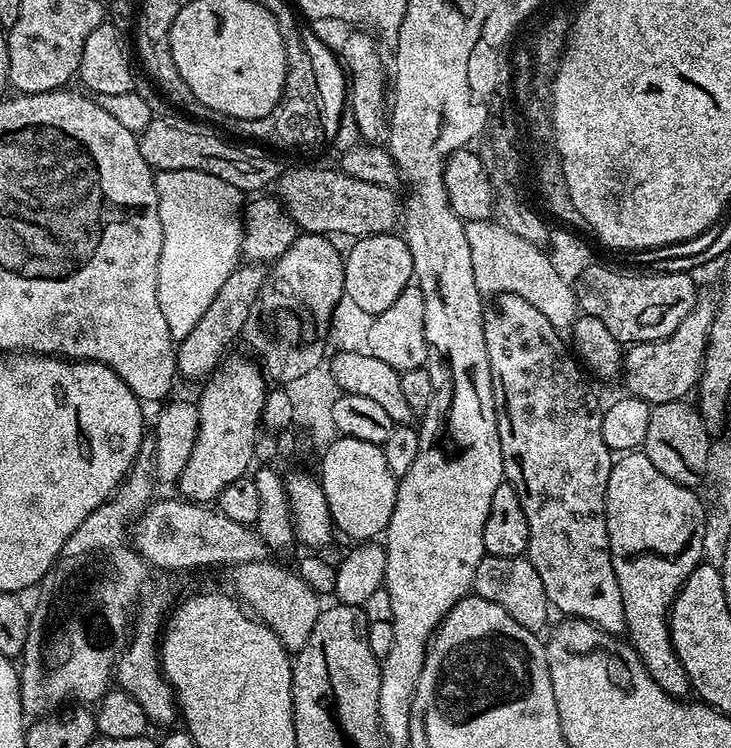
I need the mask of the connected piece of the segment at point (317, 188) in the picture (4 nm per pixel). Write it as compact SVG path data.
M292 168L281 171L280 179L274 185L275 195L290 214L297 229L308 234L333 234L337 232L340 236L383 236L391 233L392 228L397 227L398 212L396 216L396 196L391 187L382 184L371 184L362 182L353 176L332 168Z

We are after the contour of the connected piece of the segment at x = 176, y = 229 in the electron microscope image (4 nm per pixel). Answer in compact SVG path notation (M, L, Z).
M166 170L165 172L156 172L156 193L158 194L158 214L162 222L162 254L160 255L160 265L158 266L158 306L162 306L162 315L166 317L166 326L170 326L170 334L173 341L179 342L198 326L198 318L206 314L206 306L214 302L214 294L222 290L222 282L230 278L230 274L241 263L242 238L244 237L244 225L242 223L242 193L234 186L222 182L222 178L214 178L214 174L202 174L198 170Z

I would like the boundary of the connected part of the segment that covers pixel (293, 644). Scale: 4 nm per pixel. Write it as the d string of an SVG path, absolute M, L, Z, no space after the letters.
M265 558L258 562L235 565L231 572L231 591L239 597L245 608L255 613L270 630L274 630L285 648L298 650L306 646L306 638L310 638L310 630L314 630L314 622L318 622L318 614L322 611L322 596L302 582L299 571L292 569L291 572L275 564L272 558Z

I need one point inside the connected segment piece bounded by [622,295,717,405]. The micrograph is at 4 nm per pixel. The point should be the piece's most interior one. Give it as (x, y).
(664, 370)

